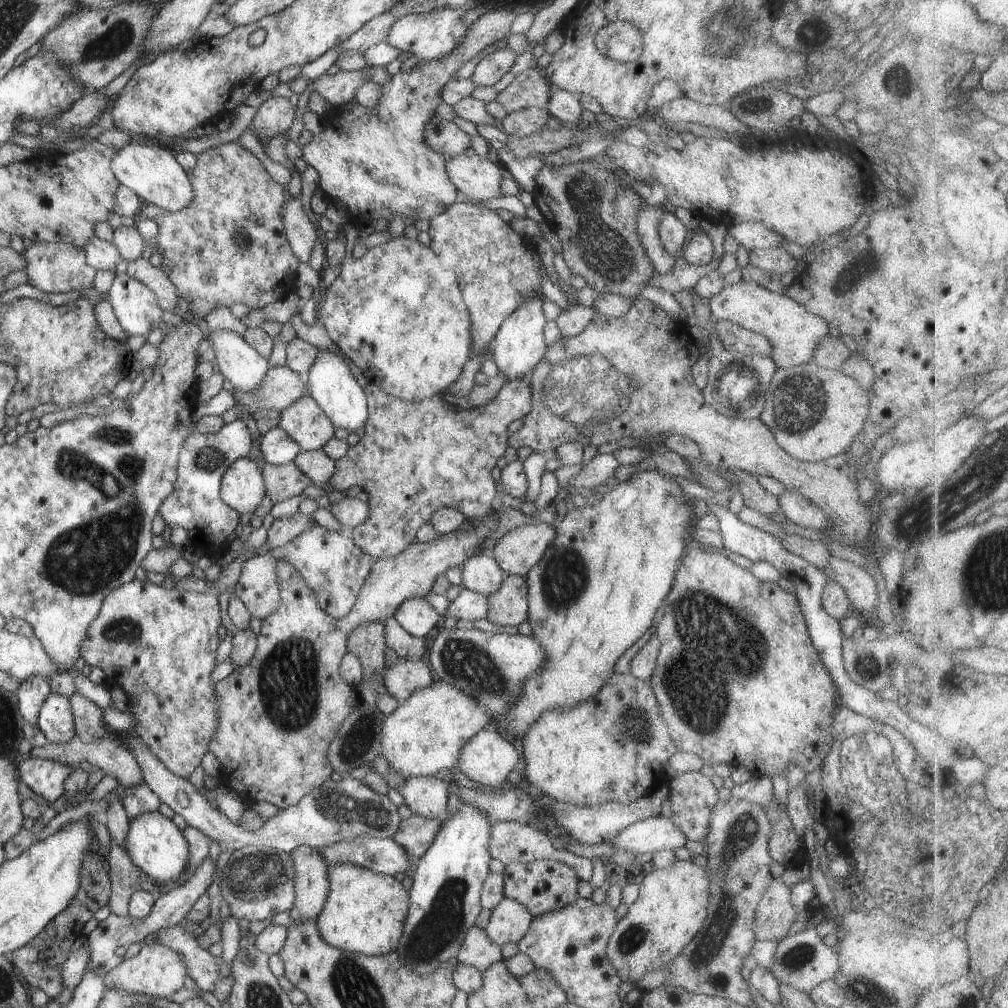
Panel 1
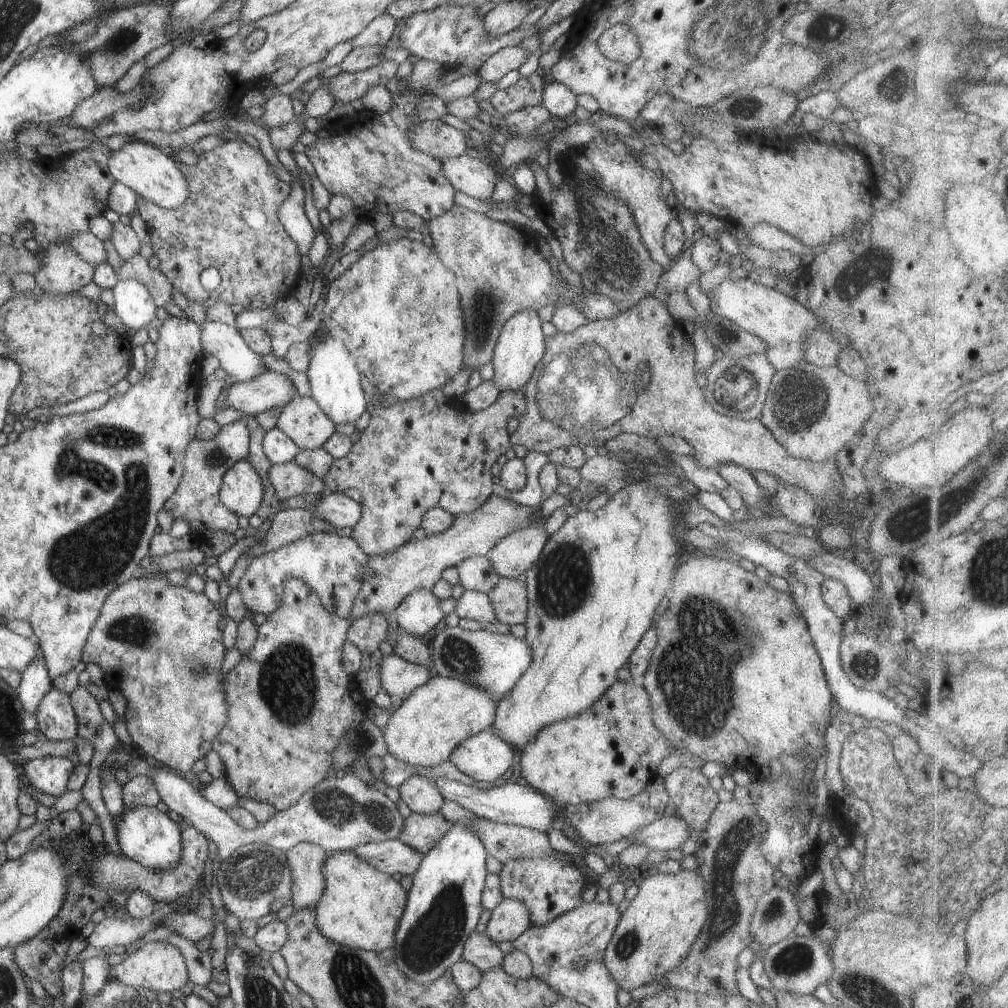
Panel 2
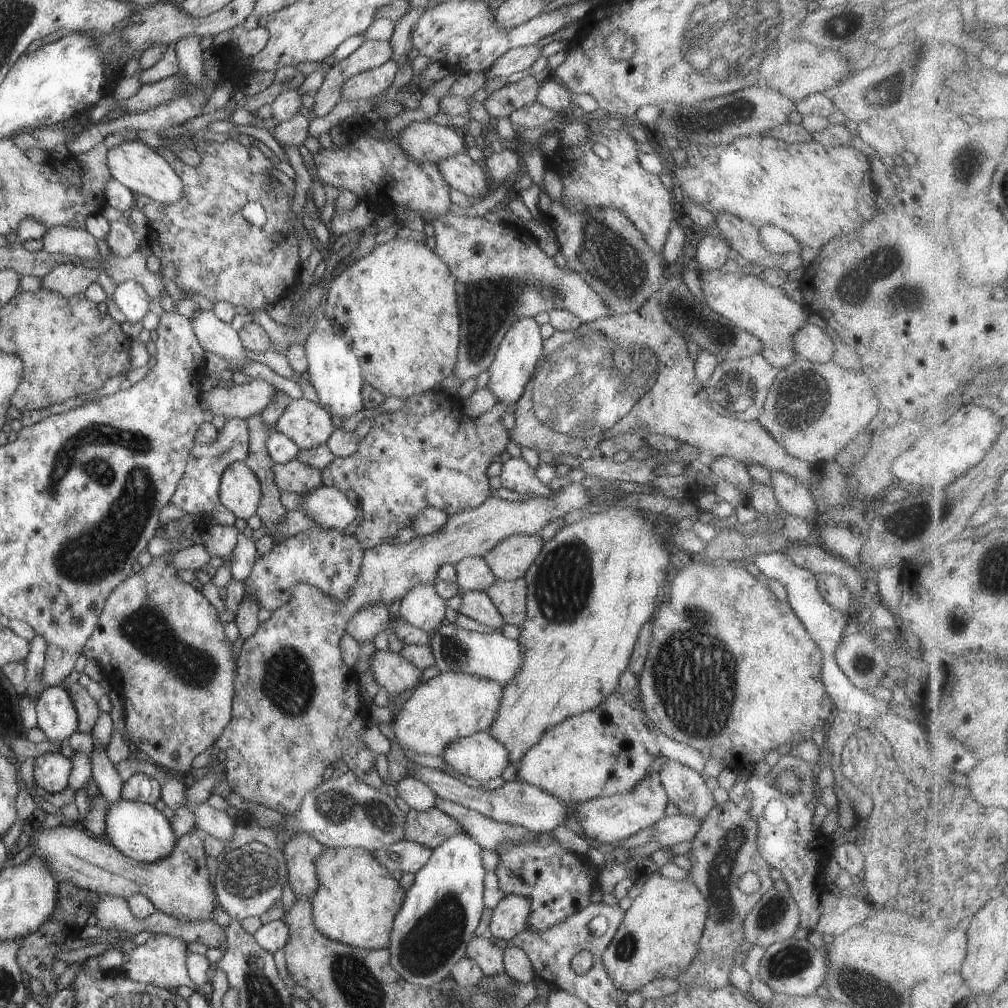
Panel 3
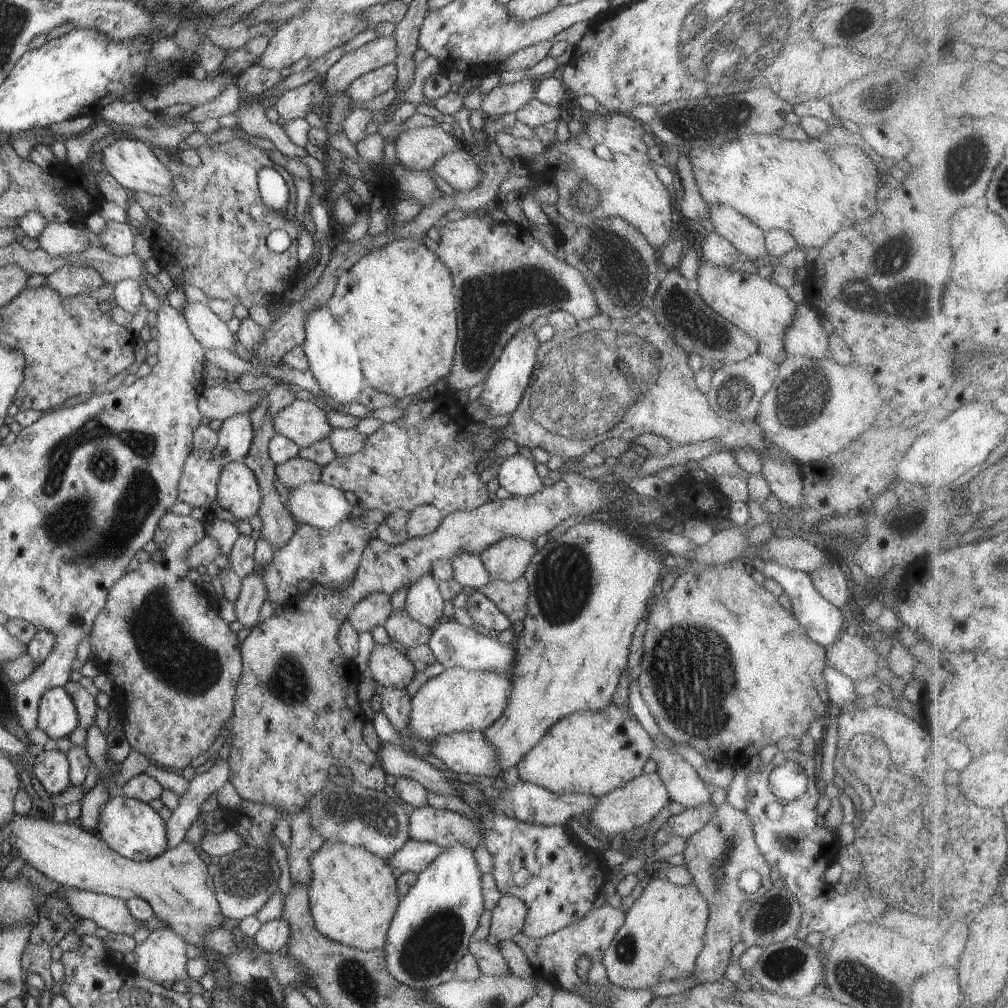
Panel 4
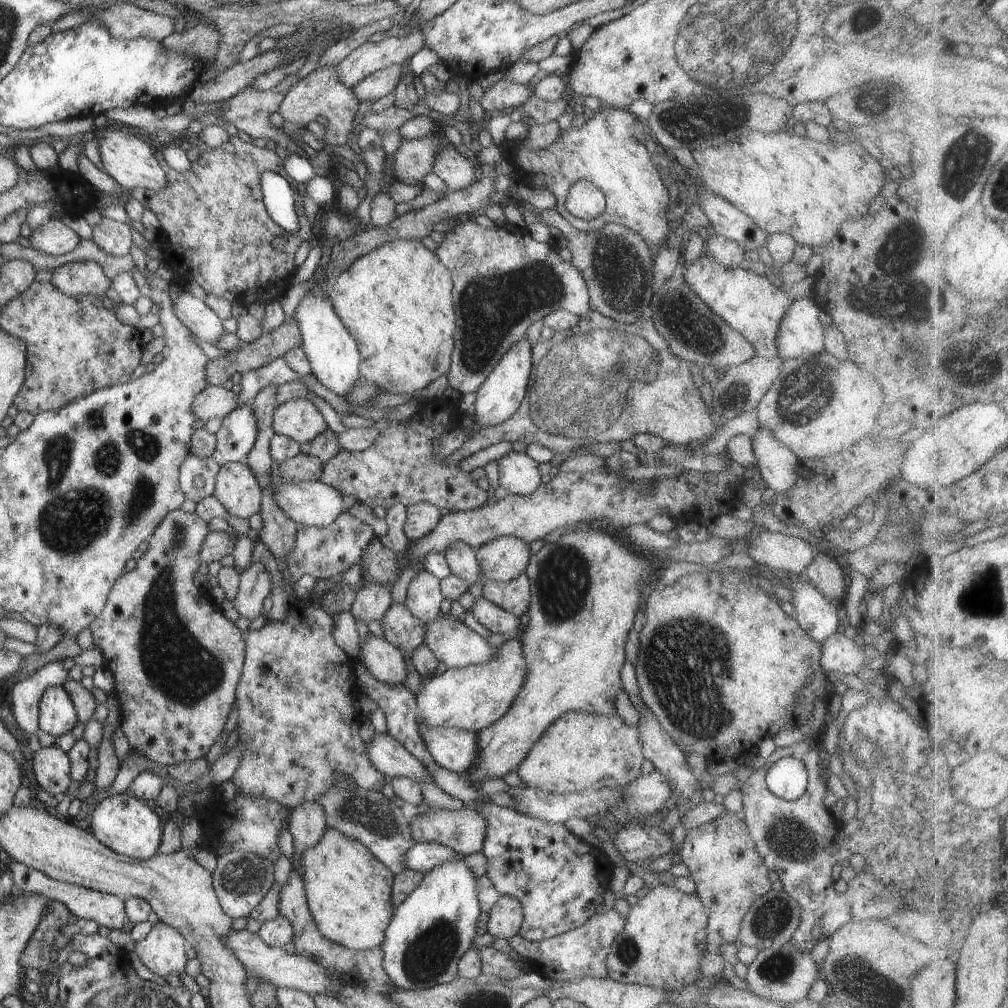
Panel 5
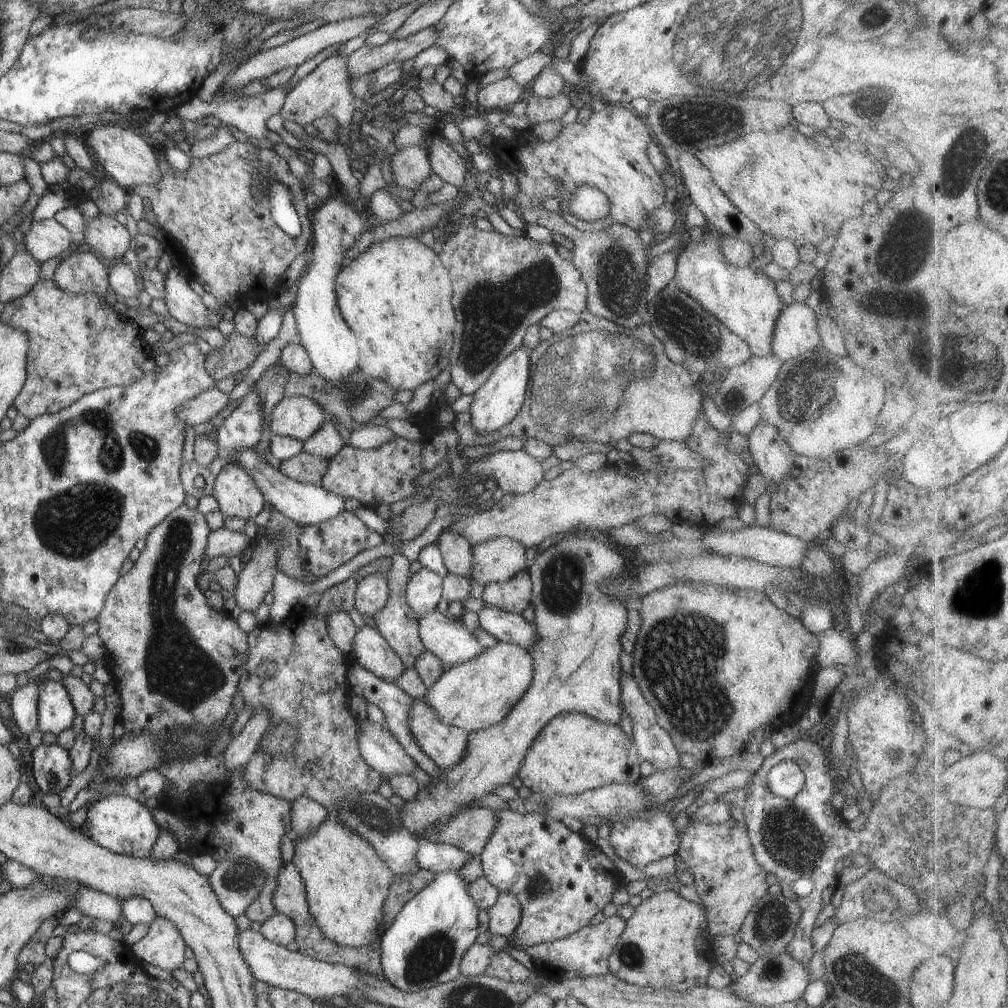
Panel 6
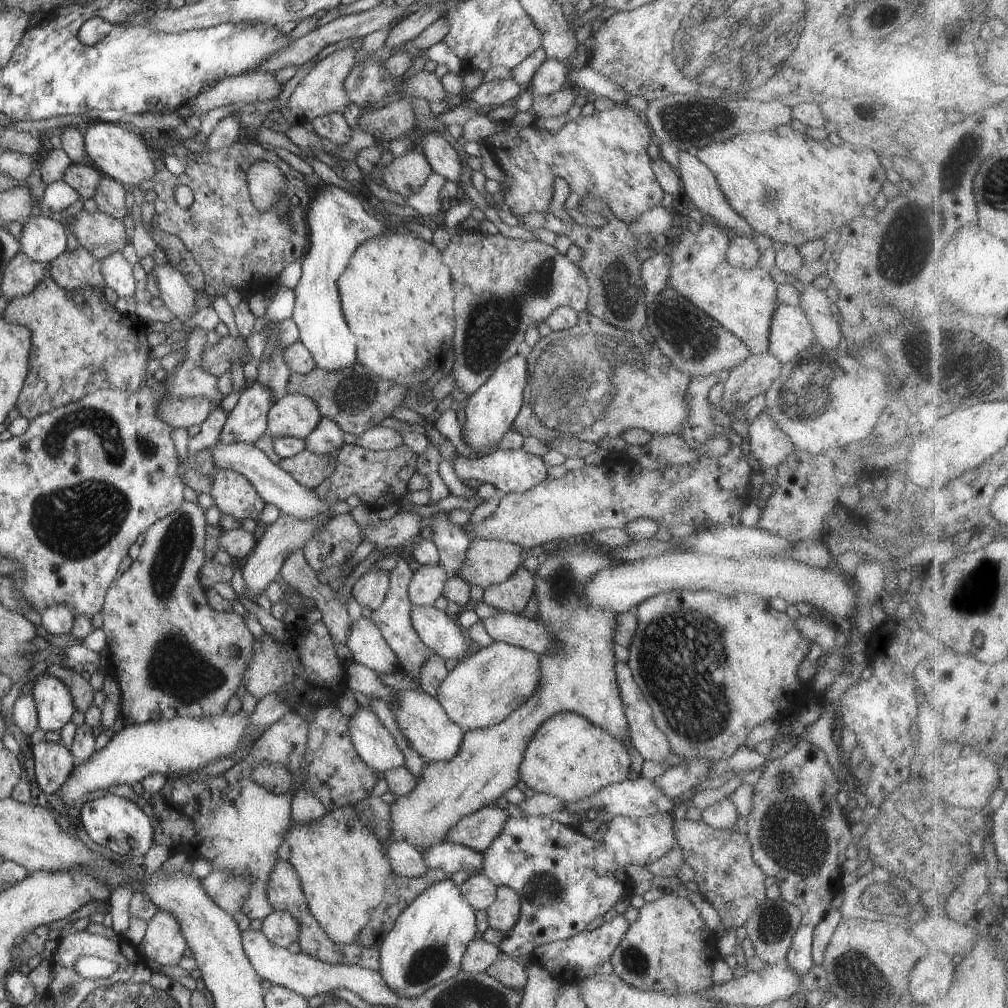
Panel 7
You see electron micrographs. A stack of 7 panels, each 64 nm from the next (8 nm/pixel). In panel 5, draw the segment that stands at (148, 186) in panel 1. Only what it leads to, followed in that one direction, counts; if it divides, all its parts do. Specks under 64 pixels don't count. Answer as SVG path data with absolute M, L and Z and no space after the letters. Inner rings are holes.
M104 128L101 131L93 131L100 138L99 153L101 157L101 166L106 174L109 174L124 191L135 188L143 188L149 191L159 191L167 185L165 172L155 159L155 147L148 146L141 140L131 136L131 134L119 132L119 130L110 131Z

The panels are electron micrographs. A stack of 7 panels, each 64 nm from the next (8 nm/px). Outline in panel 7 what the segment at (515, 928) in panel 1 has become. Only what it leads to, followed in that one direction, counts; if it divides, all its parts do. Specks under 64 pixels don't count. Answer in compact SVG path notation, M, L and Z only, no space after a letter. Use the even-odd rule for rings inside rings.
M506 887L496 888L495 901L486 909L488 927L507 933L516 923L520 912L517 894Z

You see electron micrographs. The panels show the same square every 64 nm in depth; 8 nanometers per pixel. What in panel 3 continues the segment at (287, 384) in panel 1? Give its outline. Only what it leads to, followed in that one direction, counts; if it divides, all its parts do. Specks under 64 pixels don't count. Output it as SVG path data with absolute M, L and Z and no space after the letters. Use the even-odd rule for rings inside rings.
M259 378L232 387L222 383L209 391L201 392L199 404L205 406L211 412L211 416L246 419L253 414L260 414L275 396L275 392L276 388Z

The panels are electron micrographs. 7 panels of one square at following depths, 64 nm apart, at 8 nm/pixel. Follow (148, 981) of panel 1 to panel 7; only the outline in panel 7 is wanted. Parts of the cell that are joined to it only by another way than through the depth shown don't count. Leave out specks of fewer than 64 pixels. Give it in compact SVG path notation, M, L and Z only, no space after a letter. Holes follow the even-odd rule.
M158 911L147 922L145 936L134 949L139 958L143 956L161 966L176 966L186 947L173 916Z

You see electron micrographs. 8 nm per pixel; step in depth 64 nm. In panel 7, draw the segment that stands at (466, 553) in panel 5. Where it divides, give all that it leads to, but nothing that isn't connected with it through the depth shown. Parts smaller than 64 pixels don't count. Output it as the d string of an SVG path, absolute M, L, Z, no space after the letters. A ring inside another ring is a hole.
M438 512L432 526L432 544L437 548L440 566L446 575L455 575L465 563L466 551L470 544L469 536L462 532L460 526L447 521L447 514Z

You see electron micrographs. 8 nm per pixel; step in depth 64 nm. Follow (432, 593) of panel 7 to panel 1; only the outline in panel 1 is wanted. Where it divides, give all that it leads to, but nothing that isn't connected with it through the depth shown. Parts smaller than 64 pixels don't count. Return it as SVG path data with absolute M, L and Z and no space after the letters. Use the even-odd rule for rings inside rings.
M411 596L403 600L394 614L397 624L411 636L426 639L440 626L441 617L424 596Z

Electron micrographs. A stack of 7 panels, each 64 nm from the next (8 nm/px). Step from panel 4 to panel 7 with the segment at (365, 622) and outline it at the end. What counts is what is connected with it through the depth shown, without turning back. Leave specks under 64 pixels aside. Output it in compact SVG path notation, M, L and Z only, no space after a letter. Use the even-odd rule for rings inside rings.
M372 568L371 572L368 570L360 578L355 578L351 594L356 603L375 611L383 603L387 588L388 572Z

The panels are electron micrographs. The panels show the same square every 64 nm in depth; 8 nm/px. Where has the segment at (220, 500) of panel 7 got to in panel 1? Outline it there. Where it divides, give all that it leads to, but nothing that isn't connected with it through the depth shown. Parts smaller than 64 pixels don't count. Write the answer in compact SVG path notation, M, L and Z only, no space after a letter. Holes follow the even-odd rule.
M246 456L229 464L221 477L221 502L237 514L253 514L265 494L262 471Z

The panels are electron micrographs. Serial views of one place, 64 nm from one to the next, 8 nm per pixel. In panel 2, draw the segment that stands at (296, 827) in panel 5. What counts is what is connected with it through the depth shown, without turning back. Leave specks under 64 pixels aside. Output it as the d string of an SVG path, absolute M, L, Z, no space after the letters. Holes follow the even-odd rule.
M299 842L291 848L287 848L285 856L291 871L293 910L314 909L325 888L321 864L325 862L328 853L317 844Z

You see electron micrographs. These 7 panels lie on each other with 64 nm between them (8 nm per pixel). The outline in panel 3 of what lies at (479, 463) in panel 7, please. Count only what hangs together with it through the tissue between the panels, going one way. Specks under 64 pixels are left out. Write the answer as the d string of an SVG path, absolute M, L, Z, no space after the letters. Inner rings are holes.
M520 456L510 457L506 462L503 462L499 472L499 480L501 487L524 496L531 494L531 496L549 497L556 492L540 482L536 477L535 469L529 468L527 462Z

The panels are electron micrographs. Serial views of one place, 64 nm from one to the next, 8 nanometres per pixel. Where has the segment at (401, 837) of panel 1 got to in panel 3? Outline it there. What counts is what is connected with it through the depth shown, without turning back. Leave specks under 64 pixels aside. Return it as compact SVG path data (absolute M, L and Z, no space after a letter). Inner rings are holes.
M435 807L421 811L410 809L405 815L402 839L432 849L457 832L464 832L461 824Z

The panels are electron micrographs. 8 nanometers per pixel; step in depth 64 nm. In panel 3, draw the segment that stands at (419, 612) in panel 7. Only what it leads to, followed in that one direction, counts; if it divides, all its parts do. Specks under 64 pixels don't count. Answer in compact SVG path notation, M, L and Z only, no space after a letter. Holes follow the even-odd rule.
M442 623L431 633L430 649L434 666L439 672L465 672L485 680L493 680L503 688L521 668L521 651L515 639L496 633L479 633L457 627L455 623Z

